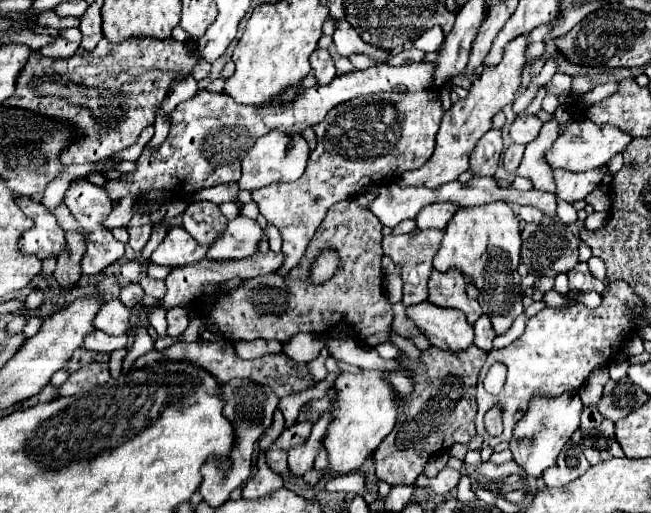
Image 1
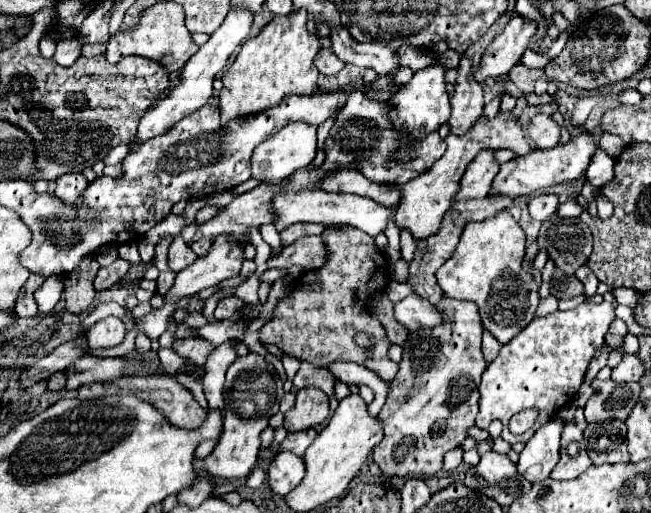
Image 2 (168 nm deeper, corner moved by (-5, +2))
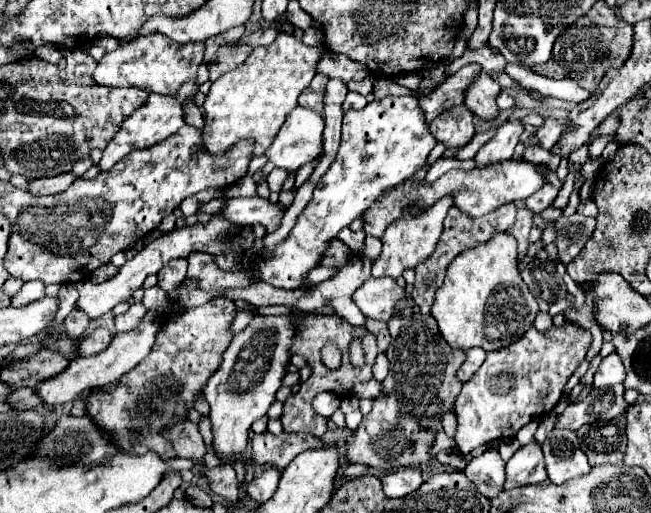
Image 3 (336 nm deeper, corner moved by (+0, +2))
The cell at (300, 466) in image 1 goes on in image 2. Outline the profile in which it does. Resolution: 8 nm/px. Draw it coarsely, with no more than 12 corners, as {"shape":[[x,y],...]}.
{"shape":[[280,452],[268,468],[268,484],[286,496],[300,484],[302,456]]}

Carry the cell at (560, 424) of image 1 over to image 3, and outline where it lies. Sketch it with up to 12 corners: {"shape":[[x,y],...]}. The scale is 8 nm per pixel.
{"shape":[[541,446],[519,448],[505,466],[505,490],[547,478]]}

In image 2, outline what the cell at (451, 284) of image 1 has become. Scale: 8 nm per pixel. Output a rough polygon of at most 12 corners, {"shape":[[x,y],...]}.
{"shape":[[476,304],[410,332],[372,450],[386,476],[434,476],[476,422]]}

